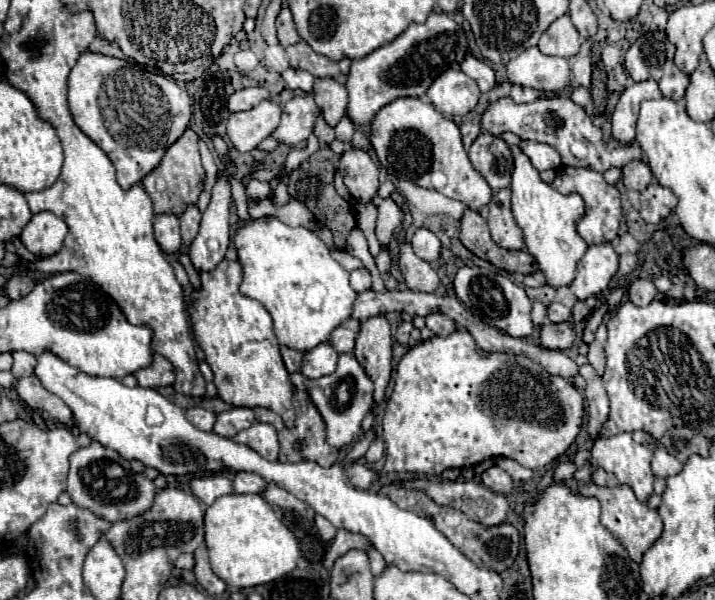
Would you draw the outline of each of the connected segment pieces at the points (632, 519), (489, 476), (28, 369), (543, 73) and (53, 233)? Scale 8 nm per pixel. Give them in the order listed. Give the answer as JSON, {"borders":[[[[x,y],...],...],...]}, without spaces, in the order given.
{"borders":[[[[584,484],[580,486],[580,494],[586,496],[594,496],[600,500],[602,504],[602,516],[600,522],[624,544],[624,548],[628,550],[630,558],[634,562],[640,562],[644,552],[660,538],[662,534],[662,520],[658,516],[658,510],[646,506],[644,502],[640,502],[630,486],[616,486],[616,488],[602,488],[596,484]]],[[[492,466],[488,468],[484,474],[482,474],[482,482],[486,488],[498,492],[498,494],[510,494],[512,492],[512,478],[498,466]]],[[[14,352],[14,366],[12,366],[12,374],[16,378],[20,376],[30,376],[36,368],[36,356],[28,354],[28,352]]],[[[536,46],[524,50],[506,66],[508,80],[542,92],[562,92],[570,84],[570,66],[566,58],[546,56]]],[[[40,212],[34,214],[28,226],[22,230],[20,240],[36,256],[54,256],[62,248],[66,234],[68,226],[62,218],[50,212]]]]}

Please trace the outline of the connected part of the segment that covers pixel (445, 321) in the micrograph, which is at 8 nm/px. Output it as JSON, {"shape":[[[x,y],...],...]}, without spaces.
{"shape":[[[430,312],[426,316],[426,326],[436,334],[436,336],[448,336],[452,334],[456,328],[454,322],[450,322],[450,318],[446,318],[446,314],[438,314],[438,312]]]}

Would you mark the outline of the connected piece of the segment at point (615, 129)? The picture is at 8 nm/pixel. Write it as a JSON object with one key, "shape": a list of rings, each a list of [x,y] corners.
{"shape":[[[644,80],[634,82],[628,86],[618,100],[618,106],[612,114],[612,134],[620,142],[632,142],[636,136],[636,120],[638,120],[638,108],[644,100],[660,98],[662,92],[658,88],[658,82]]]}

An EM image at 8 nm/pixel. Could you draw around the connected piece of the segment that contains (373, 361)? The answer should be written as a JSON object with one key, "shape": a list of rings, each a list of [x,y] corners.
{"shape":[[[384,314],[368,318],[360,324],[354,354],[366,374],[374,380],[374,400],[382,402],[392,372],[392,334],[390,322]]]}

